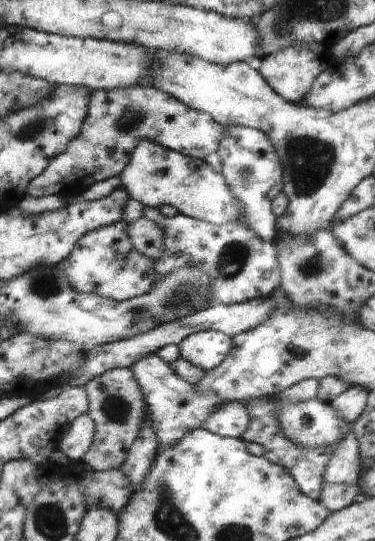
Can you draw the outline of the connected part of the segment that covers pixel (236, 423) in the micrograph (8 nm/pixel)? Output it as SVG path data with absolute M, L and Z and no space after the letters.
M224 401L208 412L203 425L206 431L238 439L249 426L249 415L244 404Z

